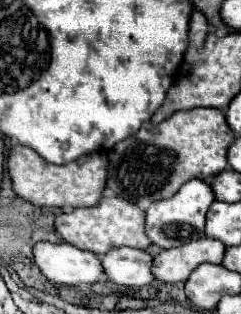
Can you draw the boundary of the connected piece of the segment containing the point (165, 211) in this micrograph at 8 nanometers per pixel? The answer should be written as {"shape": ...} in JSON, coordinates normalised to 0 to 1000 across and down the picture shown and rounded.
{"shape":[[[817,564],[801,576],[776,576],[710,634],[643,640],[610,666],[610,691],[602,691],[610,748],[627,755],[627,768],[643,780],[660,780],[676,793],[743,787],[759,774],[826,761],[834,748],[851,748],[851,678],[884,640],[892,640],[892,627],[884,627],[876,583],[859,583],[851,570],[817,570]]]}

